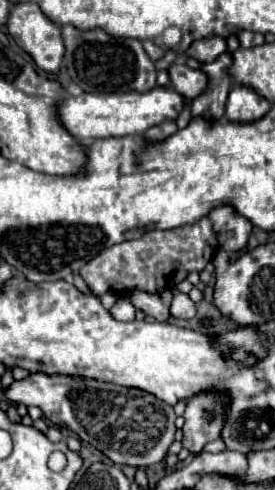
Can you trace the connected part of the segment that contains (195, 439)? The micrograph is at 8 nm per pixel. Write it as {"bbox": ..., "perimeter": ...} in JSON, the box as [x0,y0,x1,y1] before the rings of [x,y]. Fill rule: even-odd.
{"bbox":[183,393,227,453],"perimeter":[[[199,393],[187,401],[183,447],[191,453],[199,453],[205,443],[219,437],[223,427],[227,397],[219,393]]]}

